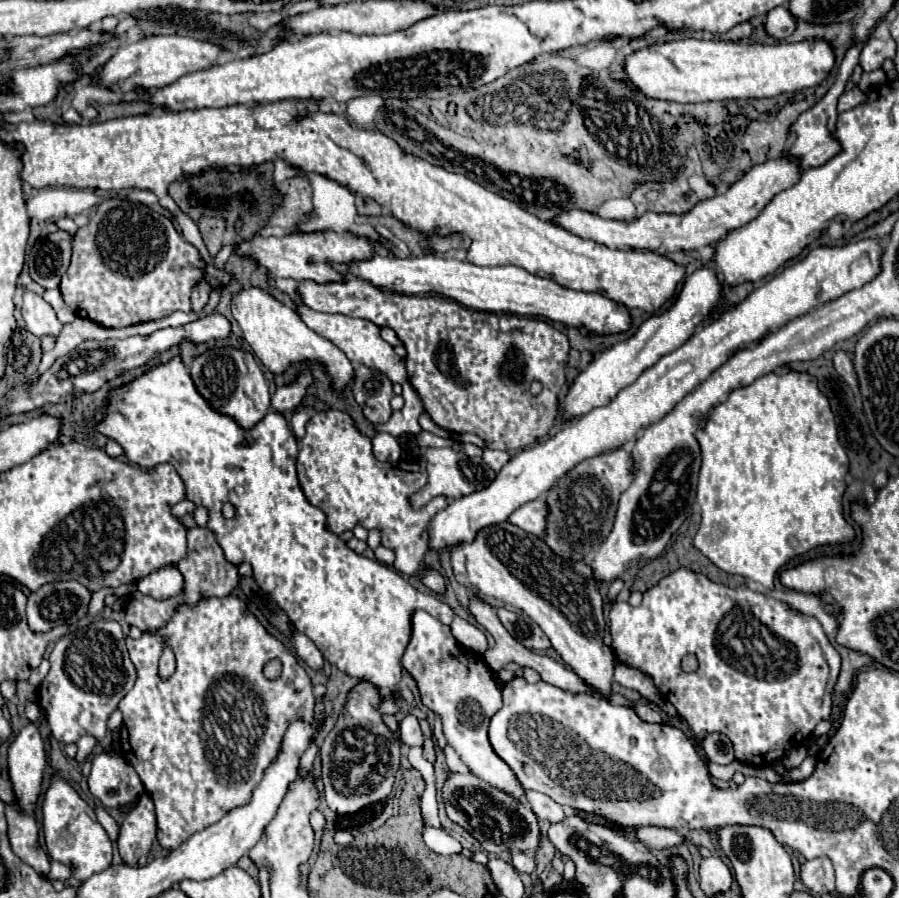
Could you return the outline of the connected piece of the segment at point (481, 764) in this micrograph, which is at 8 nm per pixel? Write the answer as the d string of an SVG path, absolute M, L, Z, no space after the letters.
M416 611L412 617L412 639L404 653L404 669L416 679L422 703L442 717L448 745L460 755L468 769L488 785L508 791L508 795L512 795L518 803L524 803L526 789L516 783L512 769L492 751L492 745L488 743L488 723L492 715L500 711L502 695L482 657L474 651L466 651L454 639L450 627L442 625L430 613Z

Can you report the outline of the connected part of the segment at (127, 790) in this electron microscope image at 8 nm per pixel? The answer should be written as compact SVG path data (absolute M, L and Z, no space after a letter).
M100 753L92 759L92 773L88 777L90 791L106 807L122 807L134 803L144 793L144 785L136 769L122 757Z

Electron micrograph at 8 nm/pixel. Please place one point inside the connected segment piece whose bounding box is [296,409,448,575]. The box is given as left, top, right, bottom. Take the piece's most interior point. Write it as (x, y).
(338, 473)

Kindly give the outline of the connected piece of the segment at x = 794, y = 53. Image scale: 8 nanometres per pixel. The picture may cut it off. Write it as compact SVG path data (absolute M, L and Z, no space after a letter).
M680 39L644 47L626 59L628 83L652 99L676 103L730 101L776 97L820 85L836 61L834 47L826 39L802 39L798 43L734 43Z

